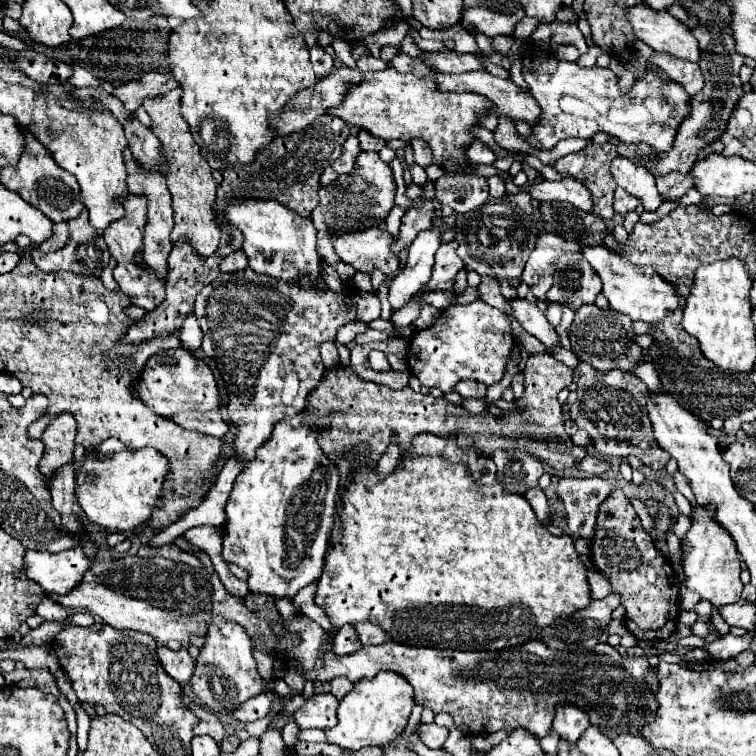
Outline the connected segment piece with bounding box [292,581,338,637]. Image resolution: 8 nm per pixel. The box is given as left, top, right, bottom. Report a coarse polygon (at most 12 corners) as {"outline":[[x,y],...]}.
{"outline":[[306,585],[294,595],[298,611],[320,623],[334,637],[338,629],[314,603],[316,585]]}

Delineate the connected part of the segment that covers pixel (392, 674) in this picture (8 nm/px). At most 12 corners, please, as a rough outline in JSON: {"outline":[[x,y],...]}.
{"outline":[[396,671],[360,679],[328,743],[384,745],[404,731],[414,691]]}

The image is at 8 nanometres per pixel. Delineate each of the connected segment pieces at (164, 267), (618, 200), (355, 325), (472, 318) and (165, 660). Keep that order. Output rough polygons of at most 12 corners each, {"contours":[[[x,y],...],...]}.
{"contours":[[[124,151],[128,189],[148,199],[144,261],[164,281],[172,203],[164,175],[138,169]],[[624,189],[614,193],[616,213],[628,213],[640,205],[640,199]],[[350,321],[338,329],[336,341],[350,343],[368,329],[364,321]],[[478,299],[416,331],[408,365],[448,393],[498,383],[514,337]],[[158,647],[164,671],[184,685],[194,671],[186,649]]]}

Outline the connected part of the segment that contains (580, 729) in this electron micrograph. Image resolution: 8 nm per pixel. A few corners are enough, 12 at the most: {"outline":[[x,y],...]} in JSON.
{"outline":[[558,707],[552,729],[574,745],[590,725],[578,707]]}

